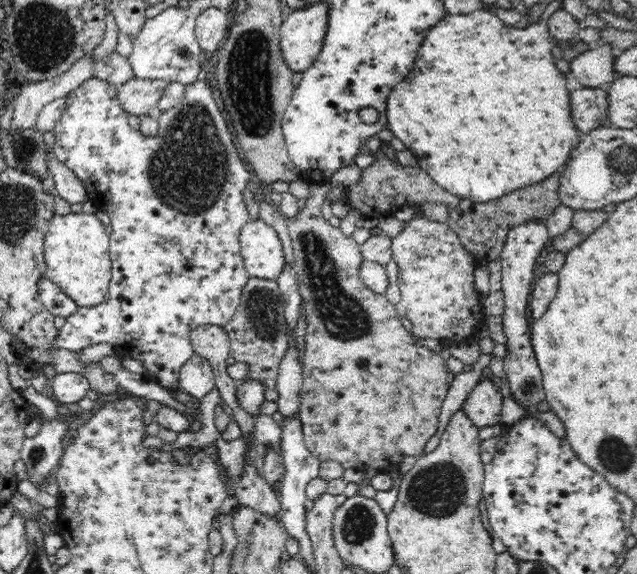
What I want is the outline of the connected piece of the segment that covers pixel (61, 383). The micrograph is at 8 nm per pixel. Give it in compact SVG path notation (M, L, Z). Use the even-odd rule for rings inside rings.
M57 373L53 378L52 394L55 401L65 405L68 410L70 409L70 404L78 404L80 400L87 396L88 391L91 390L89 381L84 375Z

